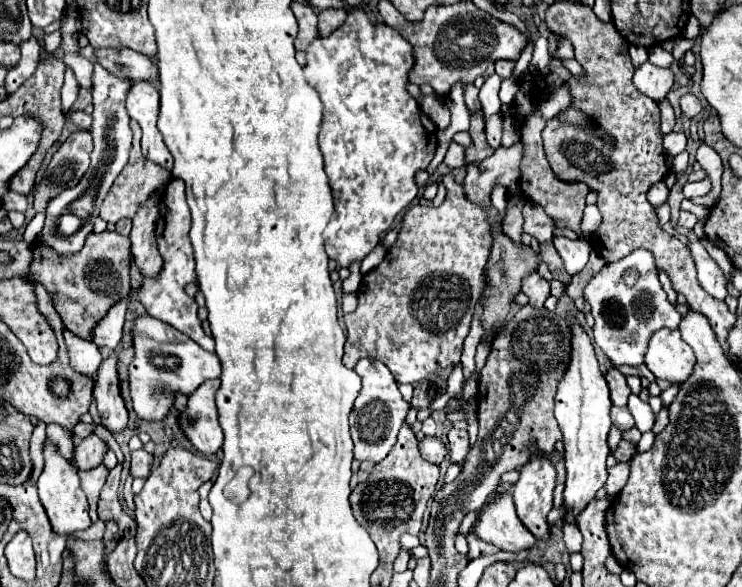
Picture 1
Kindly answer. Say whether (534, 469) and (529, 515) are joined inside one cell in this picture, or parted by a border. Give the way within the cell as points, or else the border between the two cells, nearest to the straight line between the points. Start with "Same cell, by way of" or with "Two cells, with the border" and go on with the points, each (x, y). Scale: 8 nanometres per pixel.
Same cell, by way of (524, 488), (537, 502)

